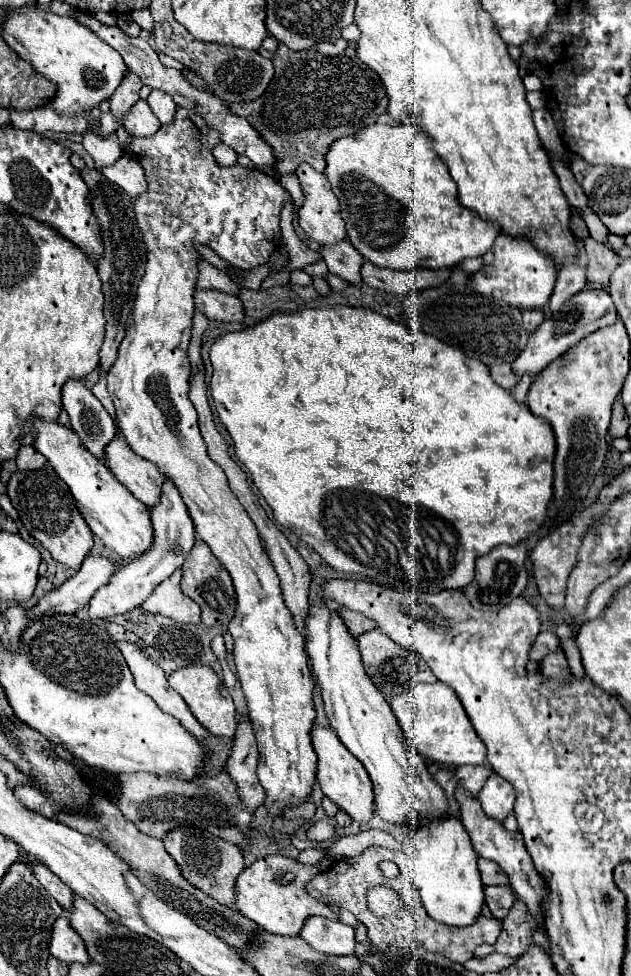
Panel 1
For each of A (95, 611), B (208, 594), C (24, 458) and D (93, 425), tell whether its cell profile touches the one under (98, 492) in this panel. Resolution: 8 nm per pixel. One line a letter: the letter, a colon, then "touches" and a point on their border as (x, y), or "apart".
A: touches (152, 537)
B: apart
C: touches (39, 453)
D: touches (84, 445)

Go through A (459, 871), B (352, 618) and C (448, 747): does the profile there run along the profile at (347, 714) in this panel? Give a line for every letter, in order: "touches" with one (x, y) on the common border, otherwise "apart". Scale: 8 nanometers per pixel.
A: touches (434, 819)
B: touches (345, 626)
C: touches (404, 734)

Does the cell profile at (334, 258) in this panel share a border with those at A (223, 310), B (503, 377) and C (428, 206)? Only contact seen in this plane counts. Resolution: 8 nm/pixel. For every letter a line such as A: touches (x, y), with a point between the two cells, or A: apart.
A: apart
B: apart
C: touches (354, 248)

